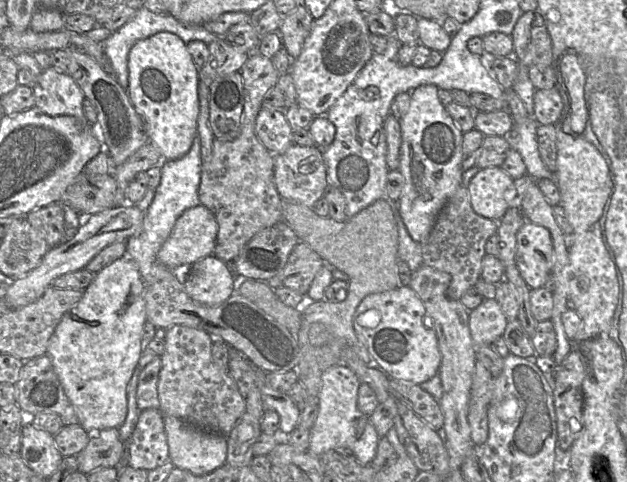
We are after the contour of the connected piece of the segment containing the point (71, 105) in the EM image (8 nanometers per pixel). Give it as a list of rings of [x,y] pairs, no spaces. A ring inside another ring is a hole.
[[[53,66],[42,70],[33,86],[35,107],[50,116],[68,115],[86,121],[83,100],[86,98],[76,81]]]

